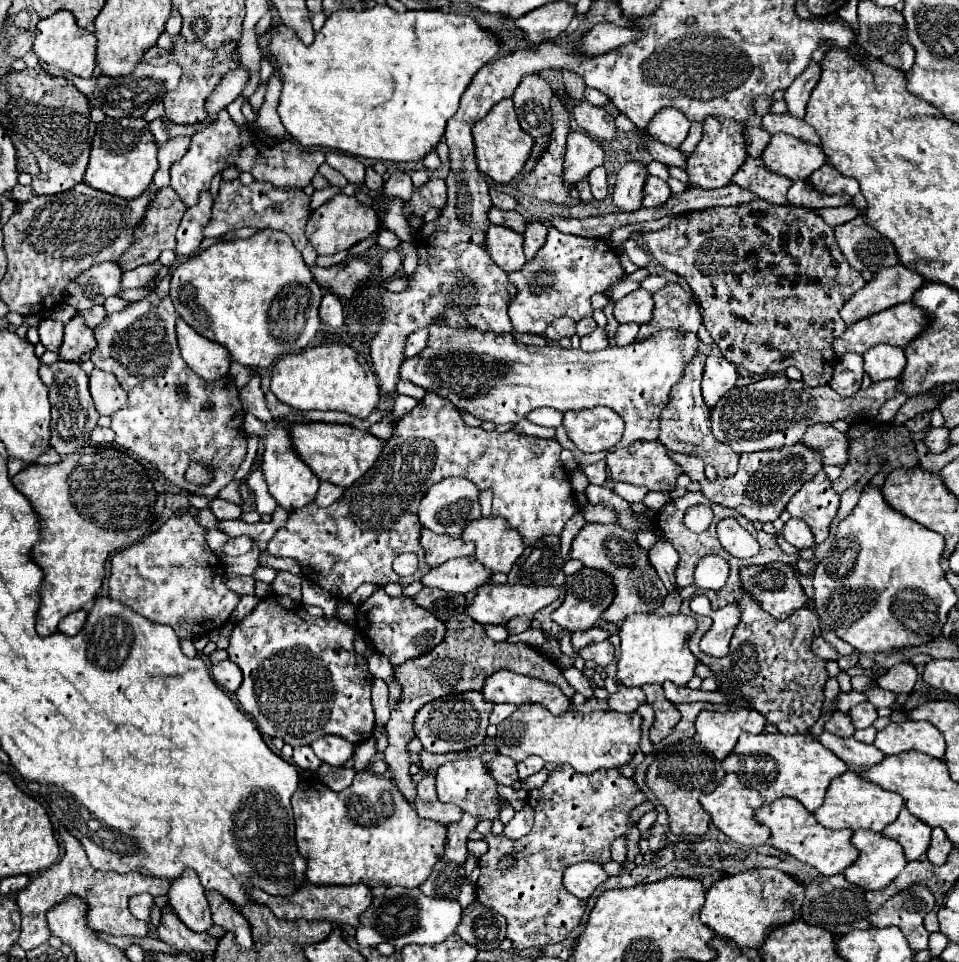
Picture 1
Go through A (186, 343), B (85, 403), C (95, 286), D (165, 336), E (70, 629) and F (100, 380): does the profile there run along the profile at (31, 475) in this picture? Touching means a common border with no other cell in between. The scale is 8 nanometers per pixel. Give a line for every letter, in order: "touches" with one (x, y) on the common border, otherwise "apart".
A: apart
B: touches (75, 451)
C: apart
D: touches (123, 449)
E: touches (66, 616)
F: apart

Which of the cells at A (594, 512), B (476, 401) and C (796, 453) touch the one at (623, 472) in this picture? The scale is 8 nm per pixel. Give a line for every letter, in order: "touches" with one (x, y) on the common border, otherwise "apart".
A: apart
B: touches (636, 441)
C: touches (674, 460)

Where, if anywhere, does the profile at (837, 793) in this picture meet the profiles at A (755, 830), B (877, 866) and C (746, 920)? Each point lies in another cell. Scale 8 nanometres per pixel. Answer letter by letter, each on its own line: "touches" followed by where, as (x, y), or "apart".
A: touches (827, 789)
B: touches (867, 829)
C: apart

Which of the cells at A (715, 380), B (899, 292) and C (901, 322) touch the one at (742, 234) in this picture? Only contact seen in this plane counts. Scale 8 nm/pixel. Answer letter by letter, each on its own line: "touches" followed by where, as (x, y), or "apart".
A: touches (727, 359)
B: touches (846, 302)
C: touches (835, 339)

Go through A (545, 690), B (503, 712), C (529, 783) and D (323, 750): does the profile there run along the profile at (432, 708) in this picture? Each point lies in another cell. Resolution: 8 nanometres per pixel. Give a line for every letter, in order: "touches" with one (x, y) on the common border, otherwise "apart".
A: touches (486, 699)
B: touches (490, 714)
C: apart
D: apart

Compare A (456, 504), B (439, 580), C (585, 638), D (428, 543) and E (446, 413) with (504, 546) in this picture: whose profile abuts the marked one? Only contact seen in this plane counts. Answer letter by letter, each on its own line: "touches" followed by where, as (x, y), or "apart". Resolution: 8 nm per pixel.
A: touches (467, 523)
B: touches (482, 564)
C: apart
D: touches (470, 541)
E: touches (511, 527)

